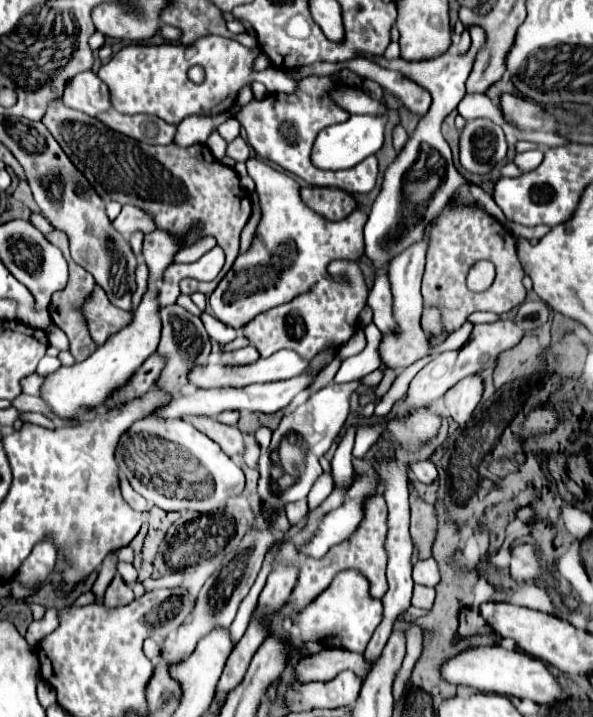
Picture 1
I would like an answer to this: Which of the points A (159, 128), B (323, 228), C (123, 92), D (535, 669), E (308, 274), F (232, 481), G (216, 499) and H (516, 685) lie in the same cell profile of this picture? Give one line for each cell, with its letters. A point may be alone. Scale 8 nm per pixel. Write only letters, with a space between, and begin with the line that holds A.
A
B E
C
D H
F G

